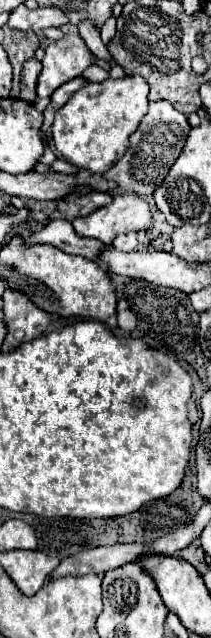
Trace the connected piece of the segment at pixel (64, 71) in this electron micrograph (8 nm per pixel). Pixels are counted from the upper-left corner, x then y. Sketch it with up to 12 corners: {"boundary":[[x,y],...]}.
{"boundary":[[78,32],[50,42],[36,86],[38,98],[92,64]]}

